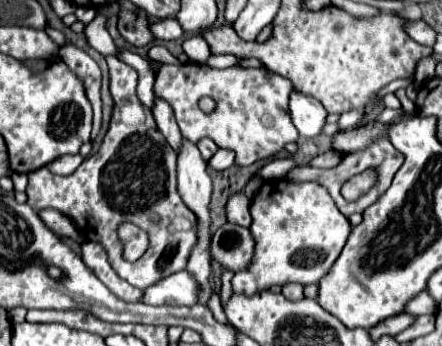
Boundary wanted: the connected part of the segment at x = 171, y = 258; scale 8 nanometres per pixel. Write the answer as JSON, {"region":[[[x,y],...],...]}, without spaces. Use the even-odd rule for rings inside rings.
{"region":[[[106,56],[106,60],[110,70],[110,94],[114,100],[114,110],[98,154],[88,156],[70,176],[56,176],[46,166],[30,172],[26,188],[28,206],[34,210],[54,208],[72,218],[84,240],[104,246],[110,266],[122,280],[146,290],[154,282],[160,282],[162,278],[186,268],[192,246],[198,244],[198,220],[182,202],[182,196],[176,188],[178,154],[174,154],[166,138],[162,138],[152,110],[136,96],[136,70],[116,56]],[[128,106],[136,106],[136,114],[130,118],[126,116]],[[120,222],[132,222],[150,236],[146,254],[136,262],[128,262],[122,256],[124,246],[116,232]]]}

